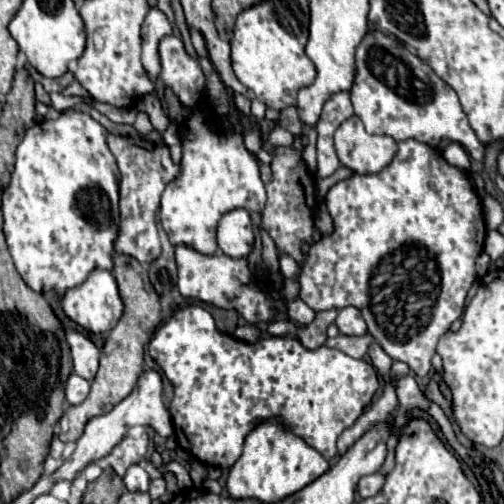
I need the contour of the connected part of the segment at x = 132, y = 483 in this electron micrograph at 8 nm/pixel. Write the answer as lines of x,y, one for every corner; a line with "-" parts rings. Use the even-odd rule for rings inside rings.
134,464
134,466
128,468
128,472
124,476
124,484
126,484
128,492
148,492
150,478
148,478
148,474
142,466

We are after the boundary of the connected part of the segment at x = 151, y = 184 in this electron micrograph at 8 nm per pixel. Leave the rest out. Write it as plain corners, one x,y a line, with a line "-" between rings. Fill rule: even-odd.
108,136
108,146
118,162
122,180
120,180
120,234
116,250
120,254
134,256
142,264
150,264
160,254
160,236
156,228
156,210
160,206
160,196
168,182
178,176
178,166
170,160
168,146
154,146
148,142
142,144
126,136

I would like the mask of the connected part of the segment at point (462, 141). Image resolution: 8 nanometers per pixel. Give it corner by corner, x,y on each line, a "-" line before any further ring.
378,30
366,32
354,58
356,74
350,96
354,114
364,122
366,132
392,136
396,142
412,138
432,148
436,148
440,140
450,140
460,144
474,160
484,158
484,146
470,128
456,92
438,78
424,60

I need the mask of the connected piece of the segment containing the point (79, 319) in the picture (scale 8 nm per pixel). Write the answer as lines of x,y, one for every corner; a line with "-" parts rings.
94,270
82,286
76,286
74,290
68,290
62,296
62,310
66,312
66,316
70,320
74,320
78,326
82,326
84,330
88,330
92,334
110,332
124,314
124,304
122,304
122,298
118,294
116,280
114,280
112,272

